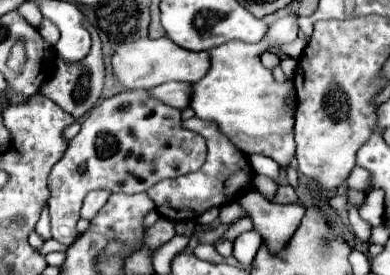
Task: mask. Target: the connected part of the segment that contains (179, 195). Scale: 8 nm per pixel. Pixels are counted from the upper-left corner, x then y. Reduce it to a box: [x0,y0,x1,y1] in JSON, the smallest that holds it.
[147,117,253,223]

